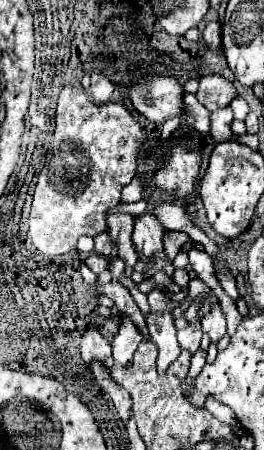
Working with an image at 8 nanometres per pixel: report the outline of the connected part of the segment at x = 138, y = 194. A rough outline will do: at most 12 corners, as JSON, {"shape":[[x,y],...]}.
{"shape":[[133,179],[121,193],[121,202],[136,202],[146,196],[139,179]]}

